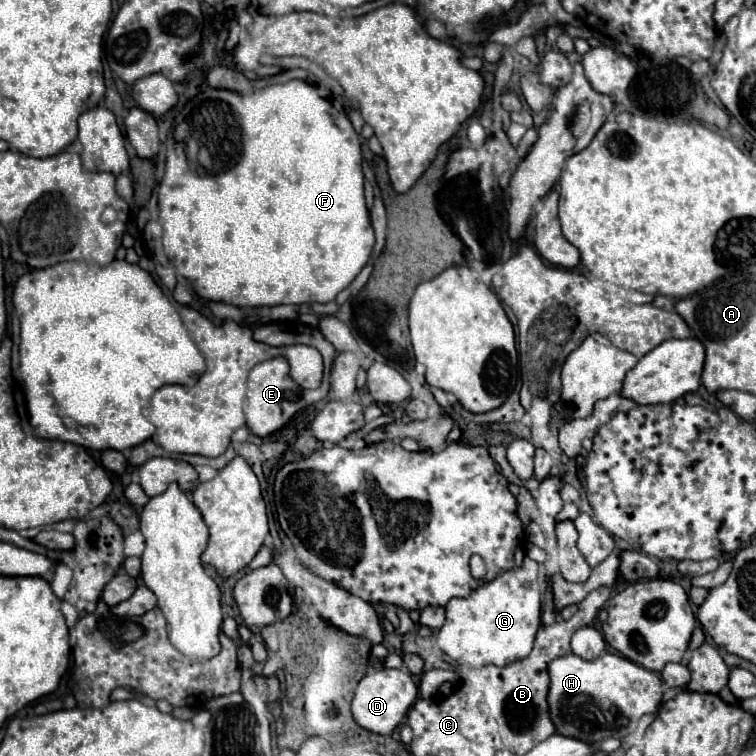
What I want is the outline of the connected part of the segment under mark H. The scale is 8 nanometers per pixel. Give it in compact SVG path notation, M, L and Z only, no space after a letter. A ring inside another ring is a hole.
M612 651L600 653L596 659L582 659L574 653L560 655L548 665L548 713L556 733L584 741L586 745L602 743L608 737L624 739L634 733L638 721L646 713L656 711L656 697L660 703L662 681L654 671L636 665Z

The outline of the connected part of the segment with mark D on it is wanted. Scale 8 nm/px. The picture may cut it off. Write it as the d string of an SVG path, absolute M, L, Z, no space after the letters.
M378 669L378 671L368 671L362 681L358 683L358 689L354 693L352 699L352 715L354 721L372 731L372 733L380 733L380 735L390 735L398 723L406 717L408 709L412 707L412 703L418 697L418 685L412 679L412 673L408 673L406 669Z

